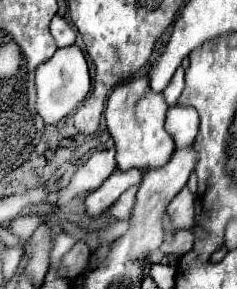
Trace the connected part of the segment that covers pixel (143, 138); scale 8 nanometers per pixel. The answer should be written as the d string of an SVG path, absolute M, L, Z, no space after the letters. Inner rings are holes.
M148 78L126 80L112 90L106 104L104 118L106 118L108 132L114 138L118 170L122 172L130 168L150 170L150 168L160 168L170 160L174 152L174 140L164 130L166 110L168 106L162 94L154 94L154 90L150 90Z

